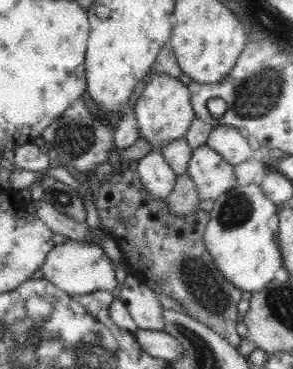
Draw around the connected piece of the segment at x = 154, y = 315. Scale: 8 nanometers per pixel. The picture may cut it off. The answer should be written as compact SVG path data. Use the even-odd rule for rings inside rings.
M130 273L126 274L119 298L139 329L164 330L164 308L157 299L157 293Z

